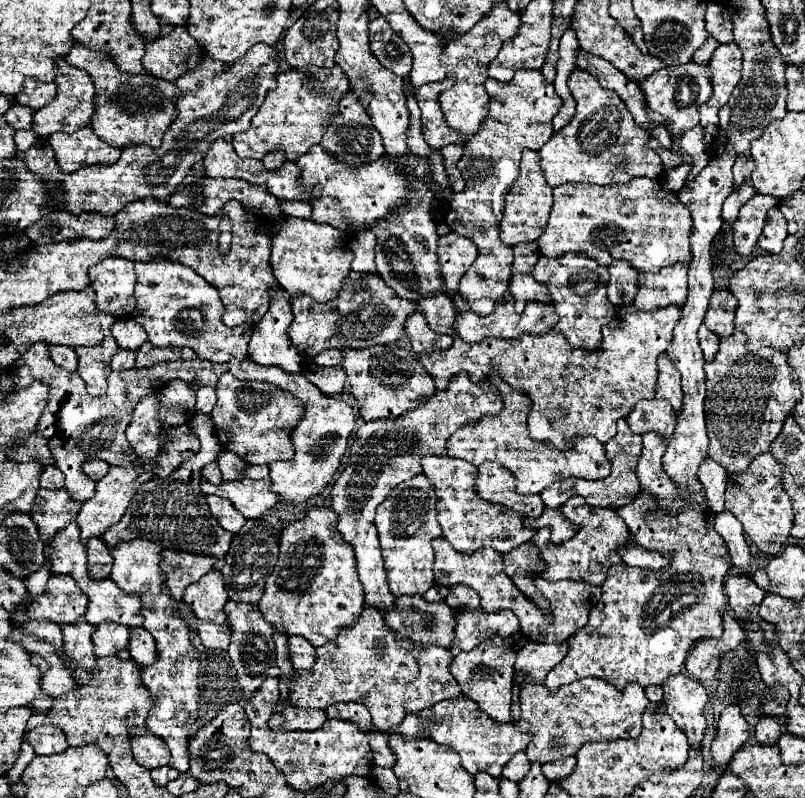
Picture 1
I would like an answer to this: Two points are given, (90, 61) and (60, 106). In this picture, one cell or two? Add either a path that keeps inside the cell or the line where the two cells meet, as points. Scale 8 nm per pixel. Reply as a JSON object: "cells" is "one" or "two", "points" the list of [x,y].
{"cells":"two","points":[[65,57],[65,60],[68,64],[85,70],[93,80],[93,85],[95,86],[94,113],[90,122],[90,126]]}

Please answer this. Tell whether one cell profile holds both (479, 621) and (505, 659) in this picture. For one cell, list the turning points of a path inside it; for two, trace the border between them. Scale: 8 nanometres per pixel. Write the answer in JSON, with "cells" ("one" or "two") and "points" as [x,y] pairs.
{"cells":"two","points":[[455,651],[471,651],[471,649],[480,645],[483,641],[494,636],[499,636],[503,639],[512,638],[520,630]]}

